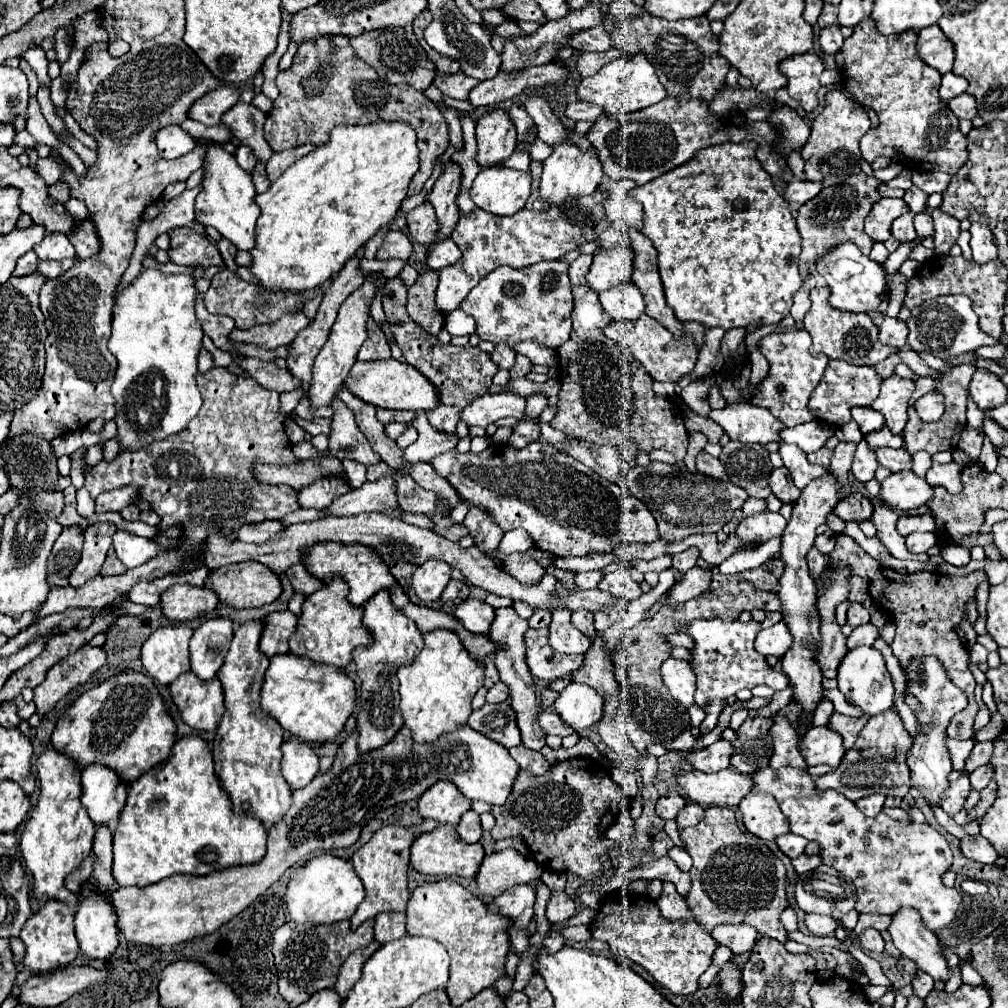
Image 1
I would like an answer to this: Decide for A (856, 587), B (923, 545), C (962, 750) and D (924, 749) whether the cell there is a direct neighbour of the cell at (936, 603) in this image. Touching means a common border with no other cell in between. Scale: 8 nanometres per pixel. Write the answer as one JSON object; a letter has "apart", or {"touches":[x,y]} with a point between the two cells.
{"A":{"touches":[867,582]},"B":"apart","C":{"touches":[960,739]},"D":{"touches":[950,679]}}

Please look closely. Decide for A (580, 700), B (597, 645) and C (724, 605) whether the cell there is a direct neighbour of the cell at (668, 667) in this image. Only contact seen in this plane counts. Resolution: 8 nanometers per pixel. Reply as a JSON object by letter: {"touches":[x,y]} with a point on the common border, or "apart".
{"A":"apart","B":"apart","C":{"touches":[667,687]}}

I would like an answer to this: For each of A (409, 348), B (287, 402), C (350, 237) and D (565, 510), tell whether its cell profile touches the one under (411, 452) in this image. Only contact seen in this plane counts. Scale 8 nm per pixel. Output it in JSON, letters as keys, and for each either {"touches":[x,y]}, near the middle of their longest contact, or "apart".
{"A":{"touches":[435,426]},"B":"apart","C":"apart","D":{"touches":[441,454]}}

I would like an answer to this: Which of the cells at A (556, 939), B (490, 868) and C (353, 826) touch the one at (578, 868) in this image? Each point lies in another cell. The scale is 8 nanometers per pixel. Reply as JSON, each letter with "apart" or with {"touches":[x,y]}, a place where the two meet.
{"A":"apart","B":{"touches":[537,863]},"C":{"touches":[509,791]}}

